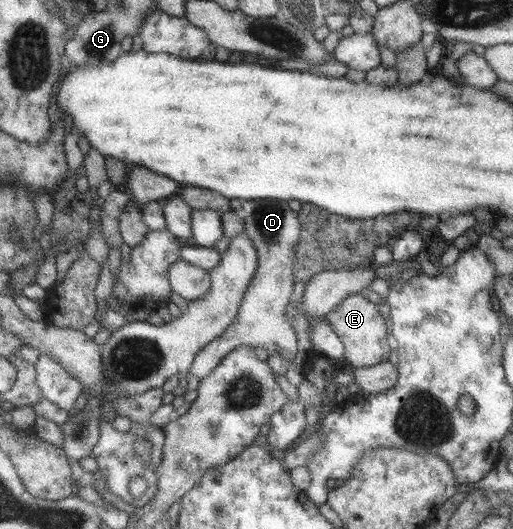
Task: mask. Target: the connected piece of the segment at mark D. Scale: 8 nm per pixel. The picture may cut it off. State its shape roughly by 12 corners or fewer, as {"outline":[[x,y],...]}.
{"outline":[[242,201],[257,267],[235,319],[196,353],[198,382],[238,346],[298,346],[285,317],[301,229],[284,201]]}

